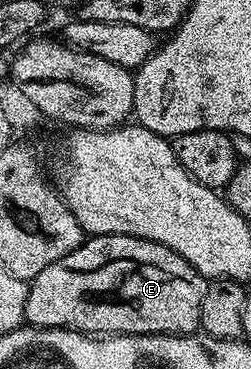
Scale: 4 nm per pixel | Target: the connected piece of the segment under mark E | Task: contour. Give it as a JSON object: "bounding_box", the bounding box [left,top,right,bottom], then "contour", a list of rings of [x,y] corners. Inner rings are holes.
{"bounding_box":[24,233,207,337],"contour":[[[112,233],[82,240],[81,246],[71,251],[71,255],[63,255],[63,259],[51,263],[51,267],[43,267],[28,284],[24,320],[40,329],[74,329],[90,335],[166,333],[175,337],[200,330],[207,281],[175,251],[154,241]]]}

